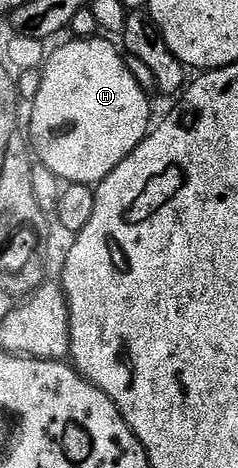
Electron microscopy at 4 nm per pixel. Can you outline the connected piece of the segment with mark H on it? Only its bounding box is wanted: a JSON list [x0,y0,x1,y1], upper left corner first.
[28,38,152,186]

